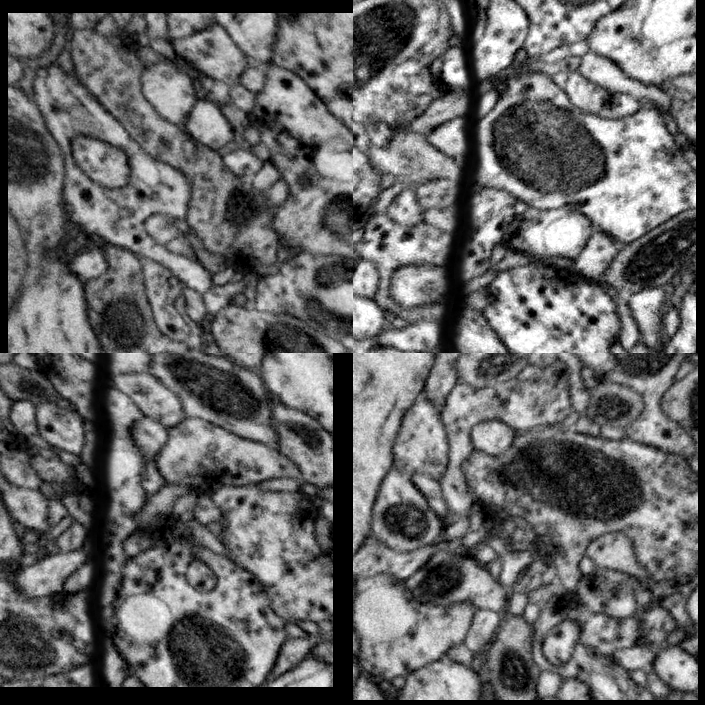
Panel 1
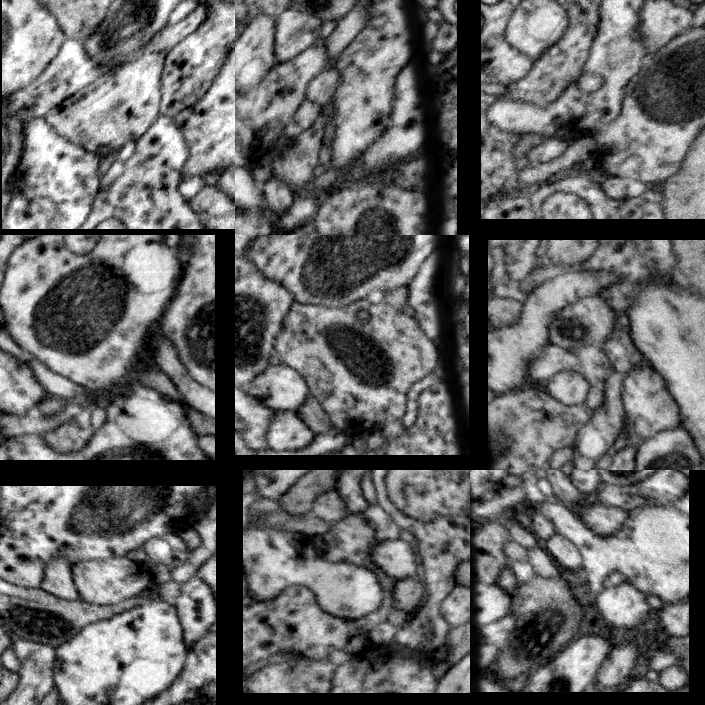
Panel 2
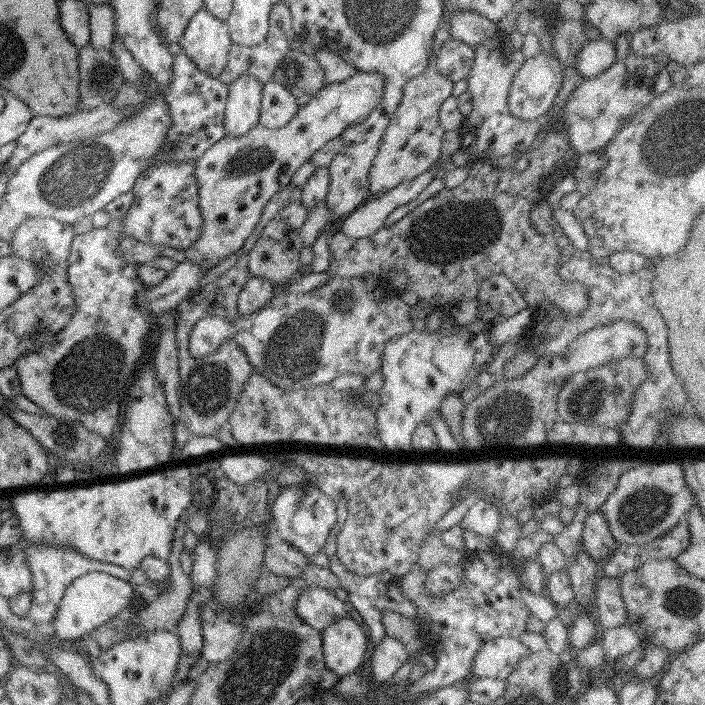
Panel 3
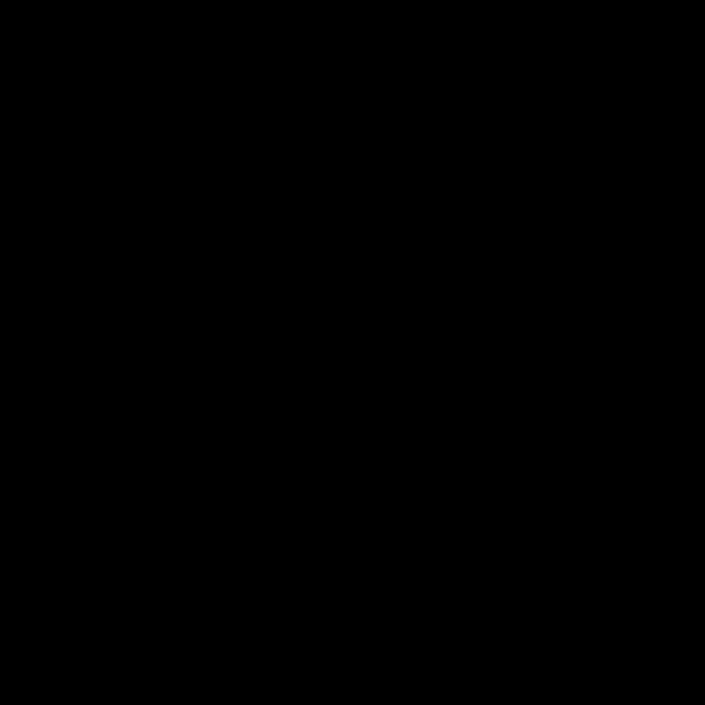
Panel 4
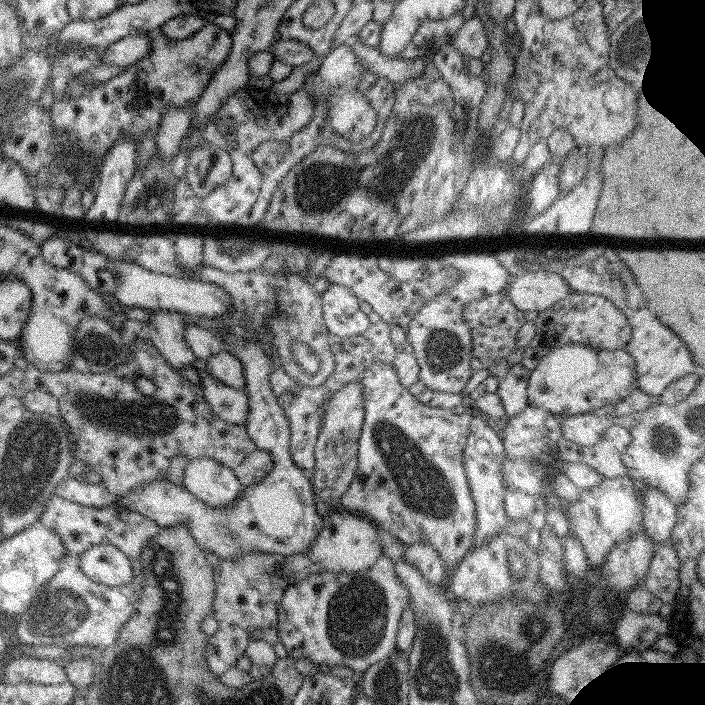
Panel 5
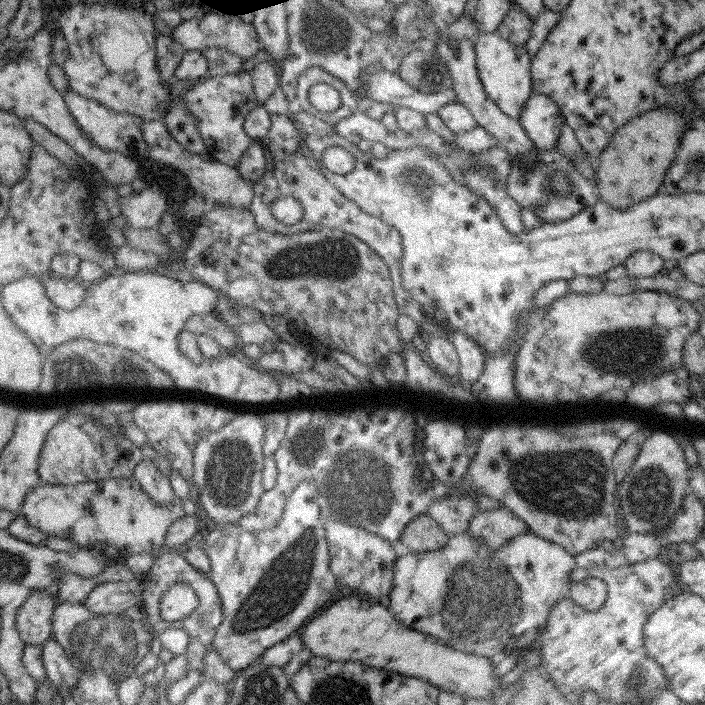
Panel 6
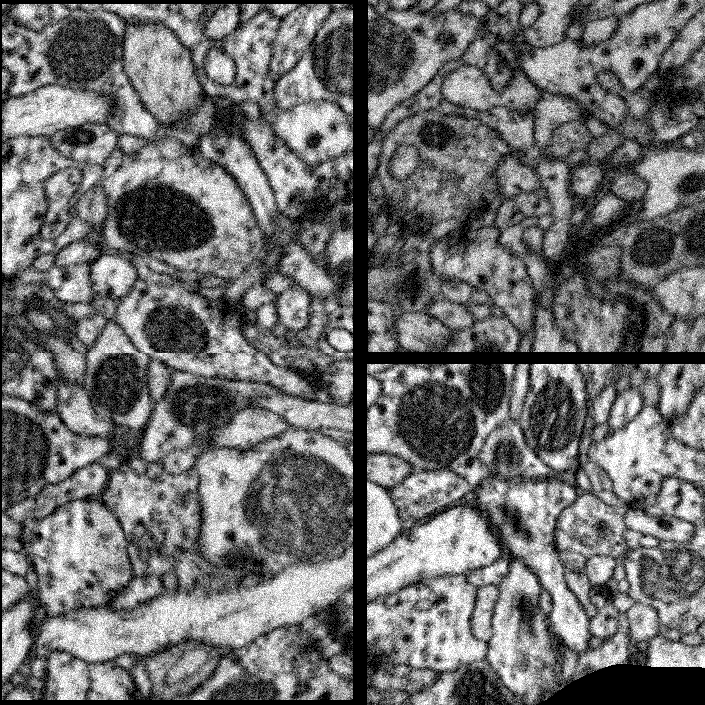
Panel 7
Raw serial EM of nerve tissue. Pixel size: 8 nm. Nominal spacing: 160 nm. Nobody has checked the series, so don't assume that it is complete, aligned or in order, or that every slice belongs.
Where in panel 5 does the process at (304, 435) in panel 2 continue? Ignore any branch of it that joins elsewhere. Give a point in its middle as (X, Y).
(165, 331)

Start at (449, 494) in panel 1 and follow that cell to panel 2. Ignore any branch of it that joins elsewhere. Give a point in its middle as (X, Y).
(589, 362)

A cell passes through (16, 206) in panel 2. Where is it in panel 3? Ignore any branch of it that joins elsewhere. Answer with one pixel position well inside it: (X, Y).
(33, 318)

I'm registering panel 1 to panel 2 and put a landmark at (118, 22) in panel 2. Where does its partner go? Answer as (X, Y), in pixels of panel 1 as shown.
(191, 375)

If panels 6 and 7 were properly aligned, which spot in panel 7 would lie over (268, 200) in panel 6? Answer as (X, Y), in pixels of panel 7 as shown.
(514, 84)

